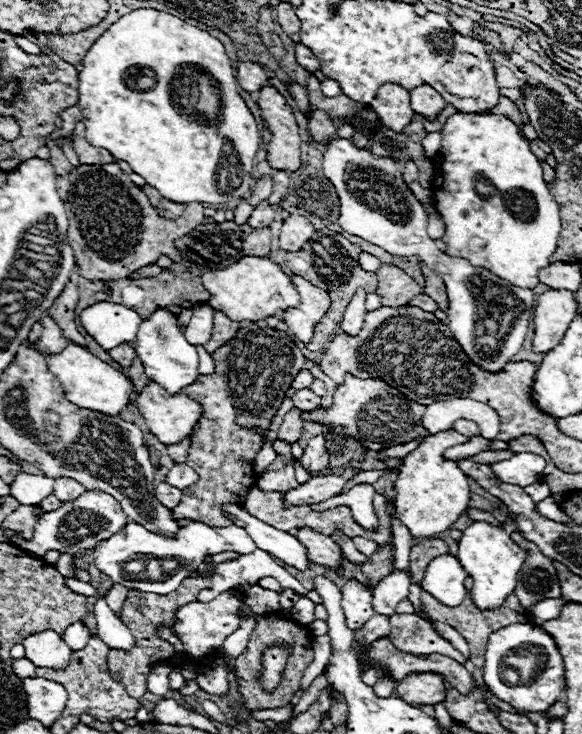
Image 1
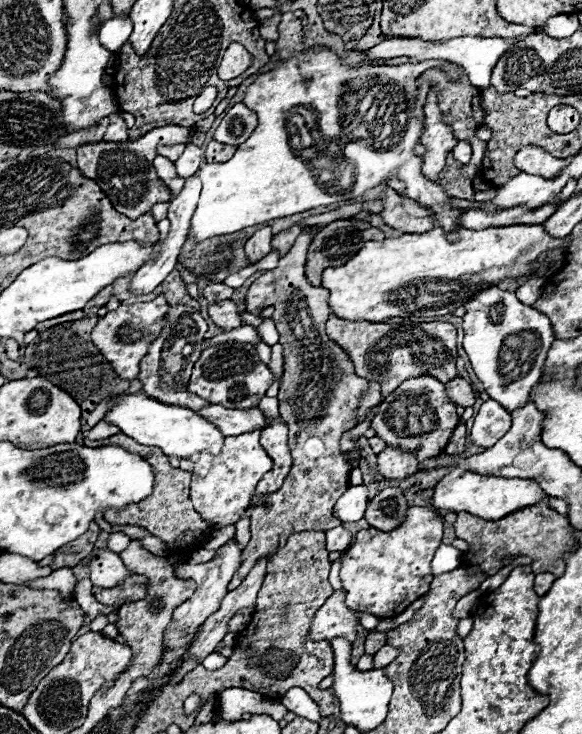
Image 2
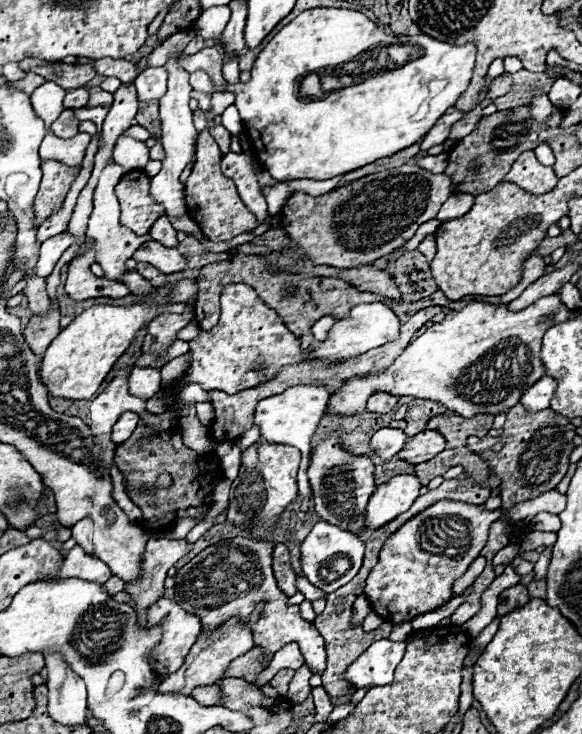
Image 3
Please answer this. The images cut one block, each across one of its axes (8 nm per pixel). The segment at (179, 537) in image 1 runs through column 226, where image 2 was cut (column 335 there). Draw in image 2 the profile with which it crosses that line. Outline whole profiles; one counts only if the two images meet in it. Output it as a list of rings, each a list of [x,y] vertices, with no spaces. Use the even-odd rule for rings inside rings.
[[[336,526],[326,532],[326,550],[328,552],[344,552],[350,546],[352,538],[354,536],[344,526]]]

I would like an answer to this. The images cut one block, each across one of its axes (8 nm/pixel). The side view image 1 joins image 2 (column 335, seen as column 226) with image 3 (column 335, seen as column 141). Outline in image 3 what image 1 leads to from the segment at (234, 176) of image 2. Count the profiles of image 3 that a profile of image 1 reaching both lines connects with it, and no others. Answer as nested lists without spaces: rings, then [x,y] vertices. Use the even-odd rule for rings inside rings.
[[[312,8],[304,10],[298,18],[294,18],[288,26],[284,26],[258,54],[250,74],[250,82],[228,86],[228,92],[236,92],[236,108],[240,112],[240,118],[248,130],[250,142],[254,150],[258,150],[258,160],[264,162],[272,178],[276,180],[298,180],[298,178],[312,178],[312,180],[326,180],[356,168],[362,168],[366,164],[372,164],[380,158],[386,158],[402,148],[412,146],[422,136],[428,134],[428,130],[438,122],[440,116],[446,114],[450,106],[456,104],[460,94],[466,90],[472,68],[476,60],[476,44],[448,44],[440,42],[432,36],[420,34],[420,36],[394,36],[385,34],[362,12],[346,10],[346,8]],[[392,44],[411,44],[416,50],[416,58],[406,62],[404,66],[382,66],[378,64],[378,72],[354,86],[334,90],[322,100],[306,102],[300,98],[300,82],[304,76],[318,68],[326,66],[338,66],[350,60],[356,60],[360,56],[366,56],[368,60],[376,60],[376,47]]]

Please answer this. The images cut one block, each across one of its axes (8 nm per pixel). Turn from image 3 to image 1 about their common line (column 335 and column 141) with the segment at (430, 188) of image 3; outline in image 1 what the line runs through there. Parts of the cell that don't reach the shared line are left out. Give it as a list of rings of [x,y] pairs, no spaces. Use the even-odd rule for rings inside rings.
[[[82,164],[72,168],[72,172],[68,174],[70,180],[70,190],[64,198],[64,208],[66,208],[66,218],[68,218],[68,244],[72,246],[74,254],[76,254],[76,264],[78,264],[78,274],[86,280],[120,280],[120,278],[128,278],[134,270],[154,264],[158,260],[160,254],[170,256],[174,262],[182,260],[174,240],[192,232],[198,224],[202,224],[204,220],[204,206],[202,204],[186,204],[186,212],[176,218],[176,220],[166,220],[160,218],[156,214],[156,210],[150,206],[146,194],[132,184],[132,180],[128,178],[128,174],[124,174],[118,164]]]

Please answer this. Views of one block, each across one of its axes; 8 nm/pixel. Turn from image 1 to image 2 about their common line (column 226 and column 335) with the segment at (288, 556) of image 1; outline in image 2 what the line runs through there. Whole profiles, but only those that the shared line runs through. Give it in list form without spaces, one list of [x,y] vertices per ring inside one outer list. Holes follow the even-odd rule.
[[[350,486],[336,502],[336,508],[334,508],[336,518],[340,518],[344,524],[358,522],[366,512],[366,504],[368,504],[366,486]]]

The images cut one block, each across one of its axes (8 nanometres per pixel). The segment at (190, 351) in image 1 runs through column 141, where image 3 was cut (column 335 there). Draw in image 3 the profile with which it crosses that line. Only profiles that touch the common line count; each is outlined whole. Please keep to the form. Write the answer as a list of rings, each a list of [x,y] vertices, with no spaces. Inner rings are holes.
[[[382,302],[360,304],[360,306],[352,308],[348,316],[340,318],[334,324],[328,340],[310,348],[310,352],[312,352],[310,356],[312,356],[312,360],[344,360],[344,358],[360,356],[372,348],[384,346],[390,340],[396,340],[398,336],[400,336],[400,320],[386,304],[382,304]]]

